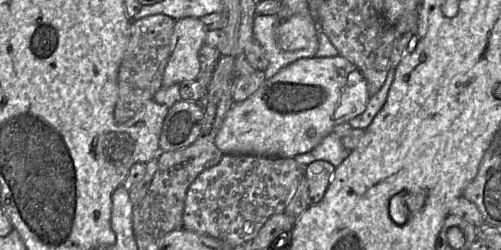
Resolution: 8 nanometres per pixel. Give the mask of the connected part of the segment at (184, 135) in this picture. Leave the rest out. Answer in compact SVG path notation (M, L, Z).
M180 100L168 108L159 138L159 149L174 152L191 145L199 136L205 110L201 103Z

